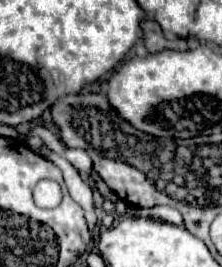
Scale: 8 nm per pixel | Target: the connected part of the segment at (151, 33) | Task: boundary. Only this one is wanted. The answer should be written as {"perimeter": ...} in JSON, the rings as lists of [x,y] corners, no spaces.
{"perimeter":[[[152,18],[142,22],[142,30],[146,34],[144,40],[146,40],[146,48],[150,54],[156,54],[160,50],[182,50],[182,52],[188,50],[186,40],[166,40],[160,26]]]}

